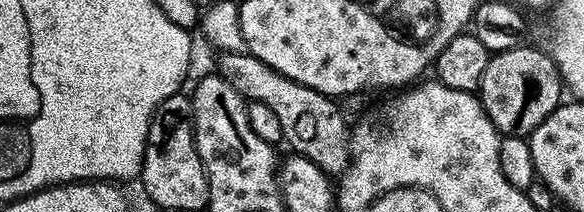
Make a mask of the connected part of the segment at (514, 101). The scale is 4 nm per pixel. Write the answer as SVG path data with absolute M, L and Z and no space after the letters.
M525 44L512 50L495 53L481 78L478 98L485 106L494 129L502 136L525 136L555 111L564 96L564 85L558 67L547 51Z

